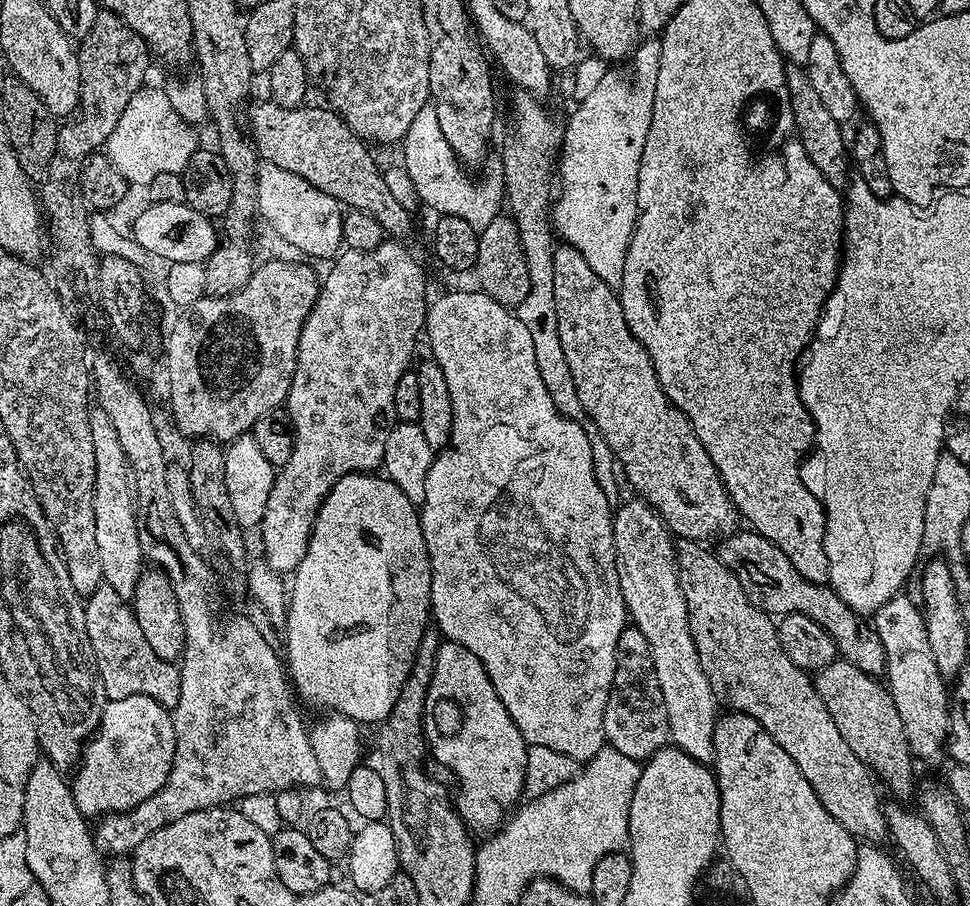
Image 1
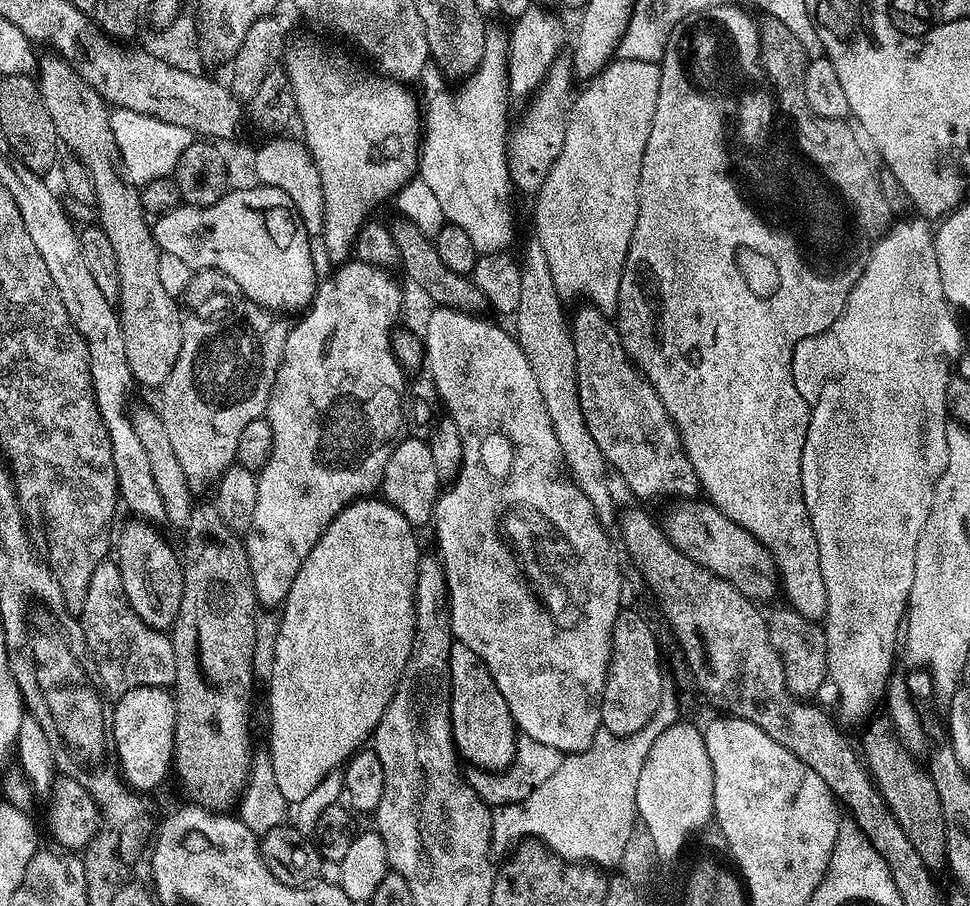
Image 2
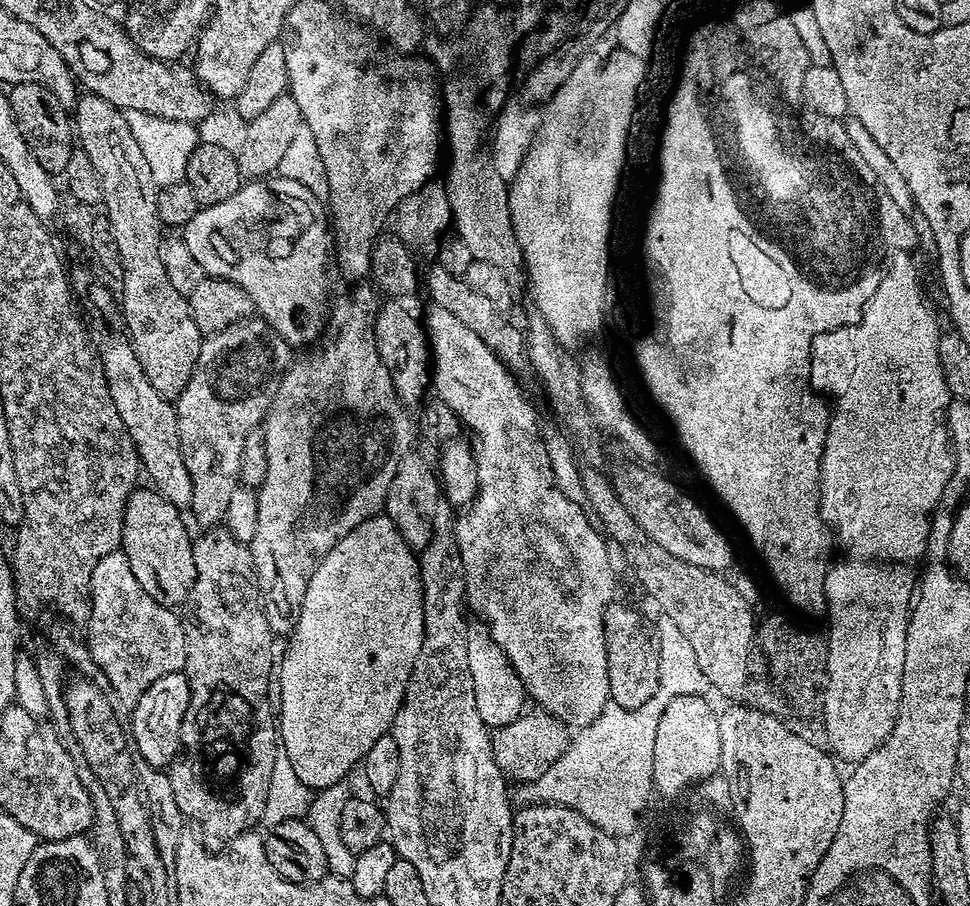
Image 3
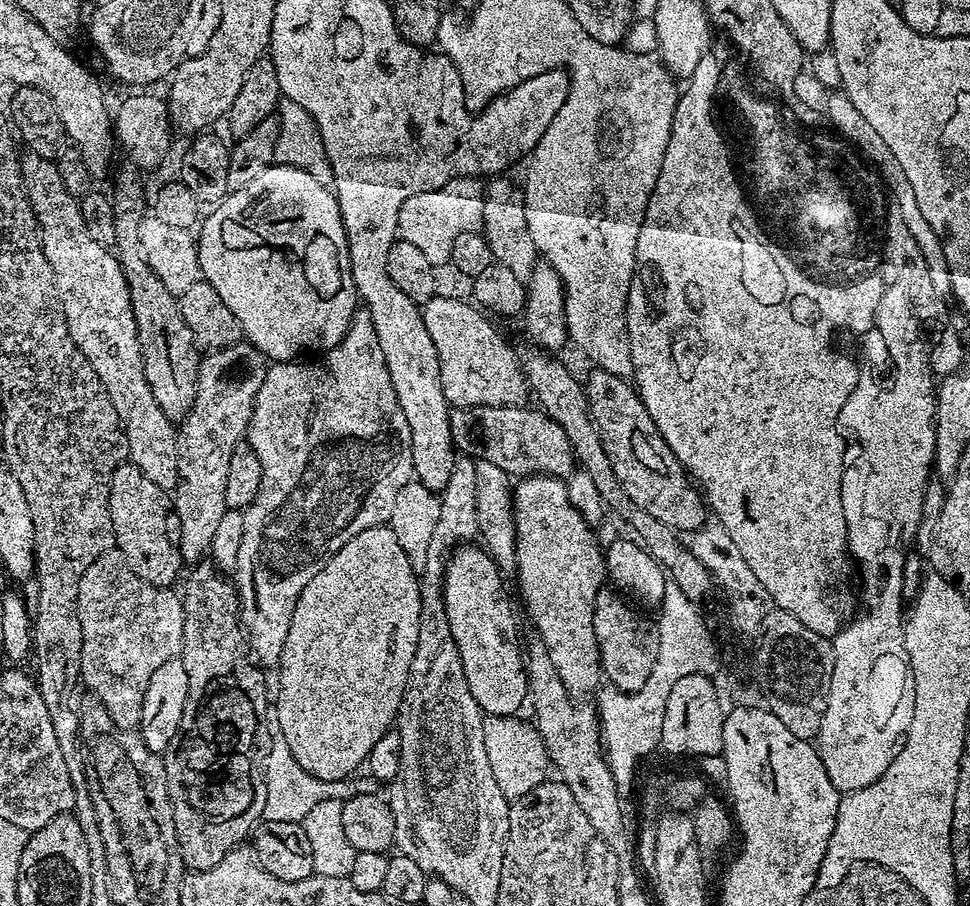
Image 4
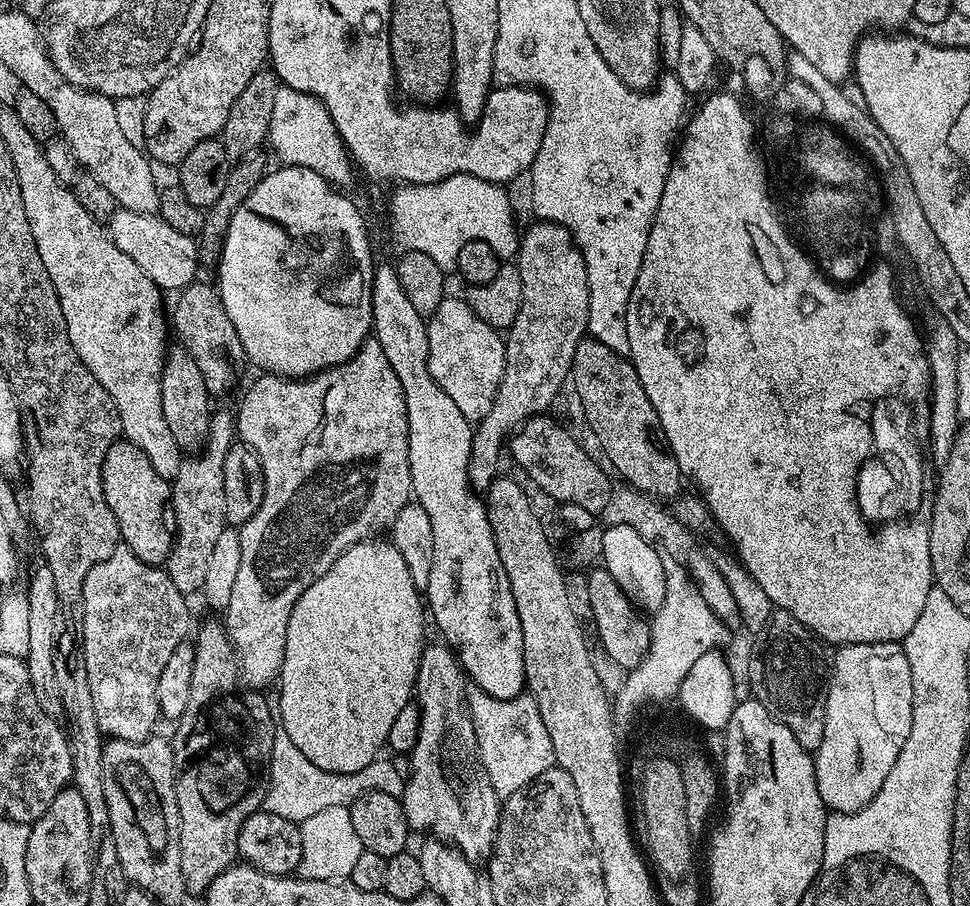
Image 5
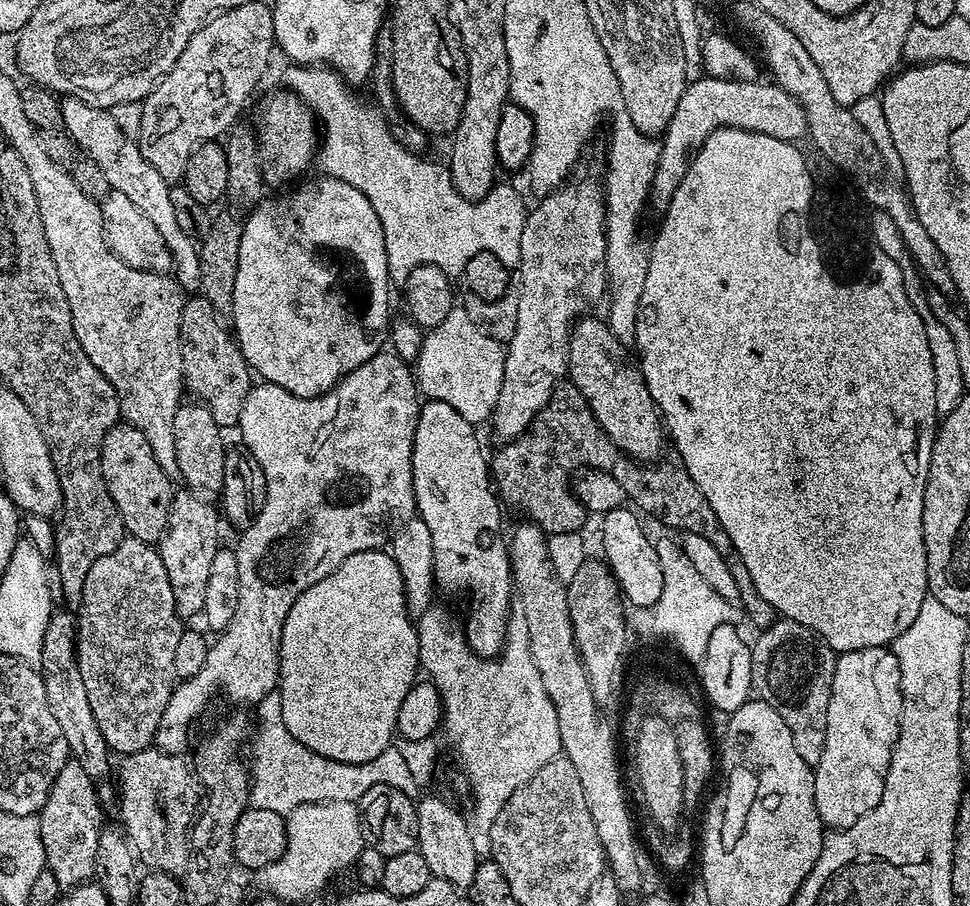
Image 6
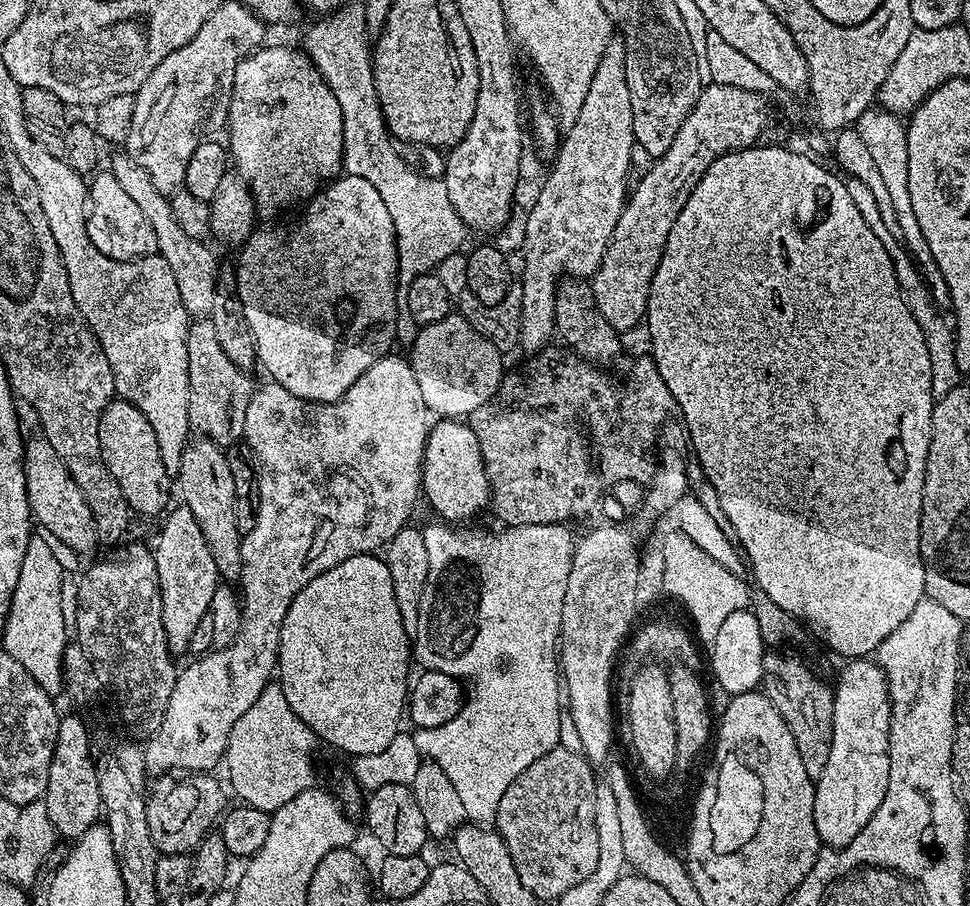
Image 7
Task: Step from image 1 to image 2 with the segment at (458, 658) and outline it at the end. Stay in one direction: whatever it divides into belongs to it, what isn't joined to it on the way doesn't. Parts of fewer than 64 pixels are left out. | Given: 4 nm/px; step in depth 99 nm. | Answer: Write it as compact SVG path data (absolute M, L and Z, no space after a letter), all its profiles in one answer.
M464 654L461 660L459 657L458 662L453 663L452 718L455 724L454 732L458 752L465 761L468 759L470 763L477 764L480 768L496 768L495 770L504 770L512 763L518 739L516 719L512 716L506 698L500 693L500 688L496 685L496 679L492 677L492 673L483 660L475 654Z

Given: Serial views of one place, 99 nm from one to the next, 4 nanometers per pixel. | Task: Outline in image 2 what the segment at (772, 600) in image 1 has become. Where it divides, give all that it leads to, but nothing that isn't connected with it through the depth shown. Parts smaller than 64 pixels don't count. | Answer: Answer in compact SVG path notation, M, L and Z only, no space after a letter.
M692 498L672 502L662 519L664 533L678 550L689 556L715 576L729 580L746 599L753 602L772 600L778 596L778 573L770 550L754 534L750 534L738 522L726 518L711 502L695 504Z

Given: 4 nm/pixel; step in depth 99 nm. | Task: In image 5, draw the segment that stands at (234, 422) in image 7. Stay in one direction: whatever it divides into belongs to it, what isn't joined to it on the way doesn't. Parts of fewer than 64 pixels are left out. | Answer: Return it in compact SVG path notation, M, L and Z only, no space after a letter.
M193 282L175 297L176 305L170 308L170 324L180 335L179 343L194 358L194 366L202 370L202 378L206 378L206 390L213 396L228 392L236 384L236 371L240 368L240 360L245 359L244 347L238 338L238 330L234 330L234 322L230 322L230 314L222 306L222 298L215 287Z

